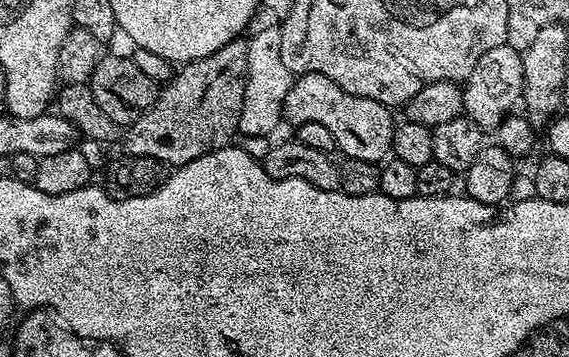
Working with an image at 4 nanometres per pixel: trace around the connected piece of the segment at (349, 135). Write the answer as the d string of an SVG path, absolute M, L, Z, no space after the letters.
M302 72L292 81L282 102L283 116L293 126L303 122L320 122L331 130L337 143L337 152L351 160L377 164L384 161L393 150L395 119L390 105L380 104L359 94L347 94L343 86L335 86L331 78L314 72Z

